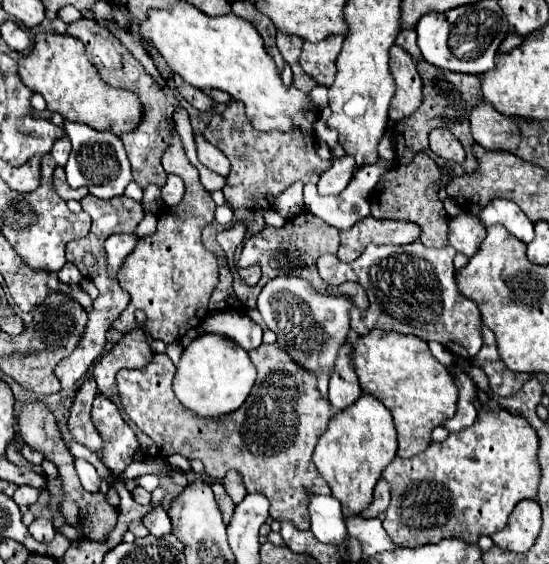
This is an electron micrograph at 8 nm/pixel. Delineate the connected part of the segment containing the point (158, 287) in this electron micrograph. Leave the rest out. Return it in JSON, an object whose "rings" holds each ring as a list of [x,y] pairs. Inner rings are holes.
{"rings":[[[172,126],[172,130],[174,130],[172,144],[166,150],[166,154],[164,154],[161,162],[166,172],[172,172],[172,174],[176,174],[176,176],[180,176],[184,180],[186,194],[184,194],[184,198],[182,198],[182,202],[178,206],[174,206],[172,210],[166,210],[164,214],[160,214],[156,234],[146,236],[146,238],[140,238],[138,244],[136,244],[136,248],[124,260],[124,264],[122,264],[120,272],[118,272],[118,282],[130,294],[130,304],[118,316],[118,320],[112,322],[112,328],[114,330],[126,334],[126,332],[130,332],[130,330],[136,328],[134,312],[136,310],[142,310],[146,314],[146,318],[148,318],[146,320],[146,332],[148,332],[148,336],[152,336],[156,340],[162,340],[166,344],[176,342],[182,334],[186,334],[188,328],[196,328],[208,316],[208,300],[210,300],[210,294],[212,294],[212,290],[216,288],[216,282],[218,282],[218,260],[216,260],[216,256],[212,252],[208,252],[202,246],[202,240],[200,240],[202,228],[214,220],[214,208],[216,208],[216,204],[210,198],[210,194],[204,190],[204,186],[200,184],[198,170],[188,162],[184,148],[182,148],[182,142],[180,142],[174,126]]]}

